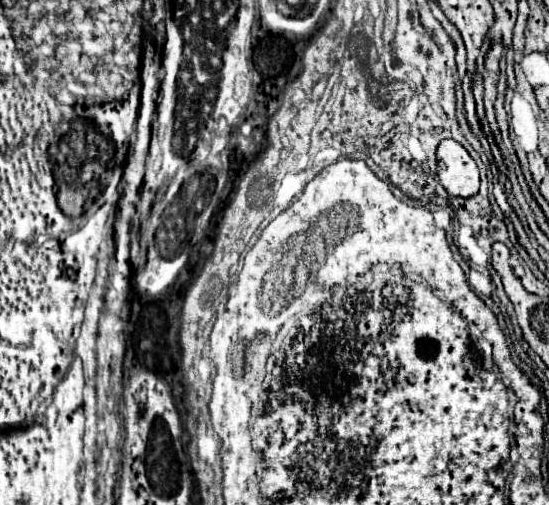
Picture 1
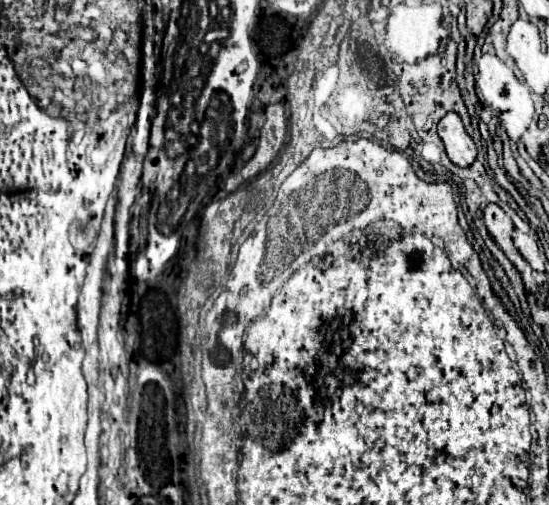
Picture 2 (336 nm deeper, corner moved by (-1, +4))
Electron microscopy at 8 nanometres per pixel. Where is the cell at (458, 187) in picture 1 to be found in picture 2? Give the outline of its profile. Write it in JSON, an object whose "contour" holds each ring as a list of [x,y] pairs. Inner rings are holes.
{"contour":[[[447,113],[439,121],[439,137],[445,145],[445,151],[453,165],[471,167],[477,159],[477,147],[473,139],[467,135],[461,117],[457,113]]]}

